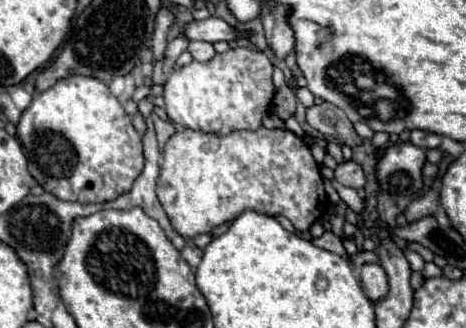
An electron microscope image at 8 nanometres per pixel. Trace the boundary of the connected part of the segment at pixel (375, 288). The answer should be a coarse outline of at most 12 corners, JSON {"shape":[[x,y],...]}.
{"shape":[[364,263],[360,283],[370,301],[388,293],[382,265]]}

